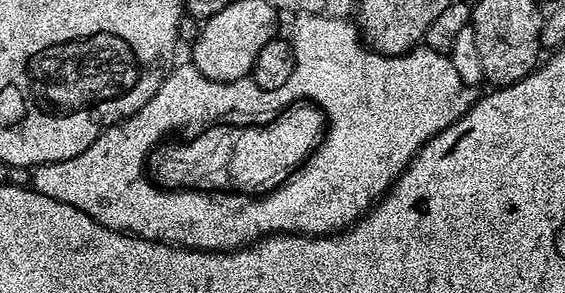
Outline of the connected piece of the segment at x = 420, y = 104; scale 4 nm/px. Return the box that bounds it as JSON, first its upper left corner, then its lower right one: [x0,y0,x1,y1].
[31,16,478,253]

